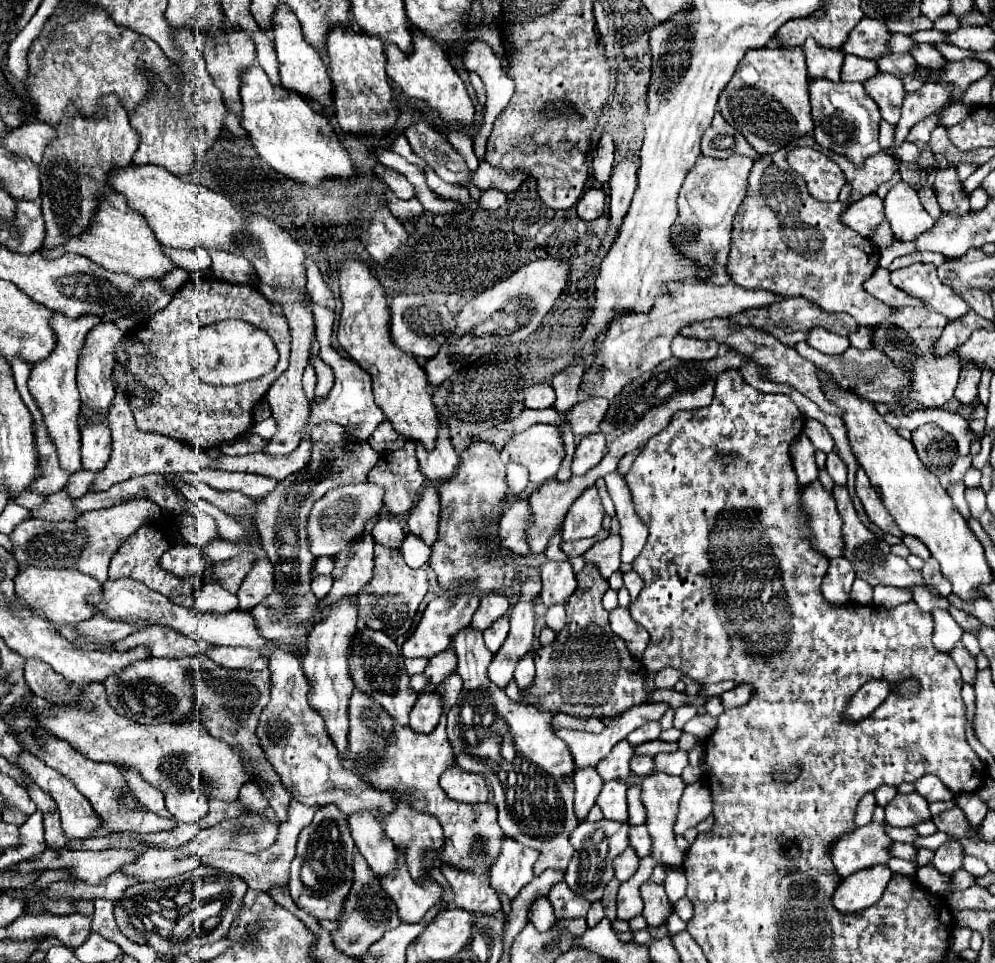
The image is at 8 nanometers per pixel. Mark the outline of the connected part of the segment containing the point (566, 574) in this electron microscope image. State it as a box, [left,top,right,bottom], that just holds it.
[541,560,577,606]

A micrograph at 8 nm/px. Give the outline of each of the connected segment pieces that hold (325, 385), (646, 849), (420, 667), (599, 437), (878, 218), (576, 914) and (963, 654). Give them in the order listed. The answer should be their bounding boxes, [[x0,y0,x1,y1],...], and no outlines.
[[315,358,333,398],[629,824,651,858],[404,658,428,675],[571,432,607,474],[841,194,885,238],[549,882,591,920],[951,644,975,684]]

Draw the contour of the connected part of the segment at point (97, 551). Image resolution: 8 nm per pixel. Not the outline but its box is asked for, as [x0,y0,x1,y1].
[77,498,161,584]

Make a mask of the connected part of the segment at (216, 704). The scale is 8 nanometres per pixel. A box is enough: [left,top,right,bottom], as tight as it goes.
[103,656,291,822]

